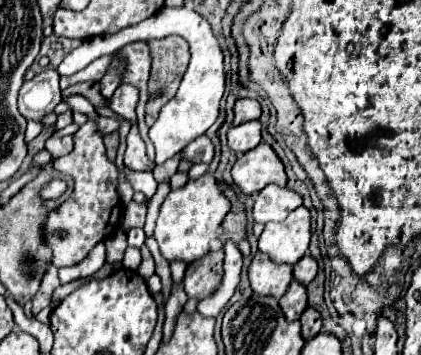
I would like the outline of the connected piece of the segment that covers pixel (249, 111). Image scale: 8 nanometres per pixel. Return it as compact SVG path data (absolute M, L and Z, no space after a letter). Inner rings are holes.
M238 99L236 105L234 105L234 121L232 121L232 125L242 125L246 121L258 119L260 113L262 113L262 109L260 109L258 101L254 101L254 99Z

